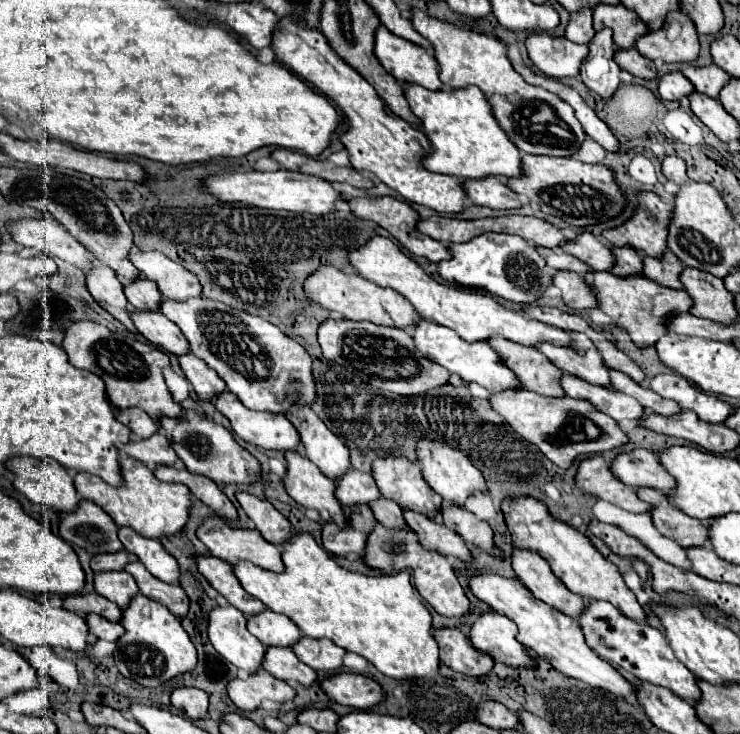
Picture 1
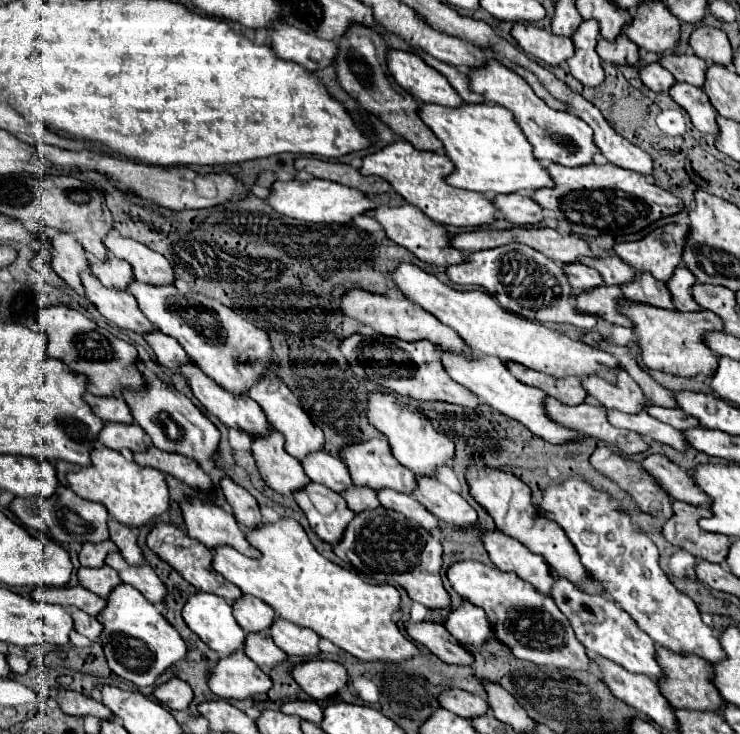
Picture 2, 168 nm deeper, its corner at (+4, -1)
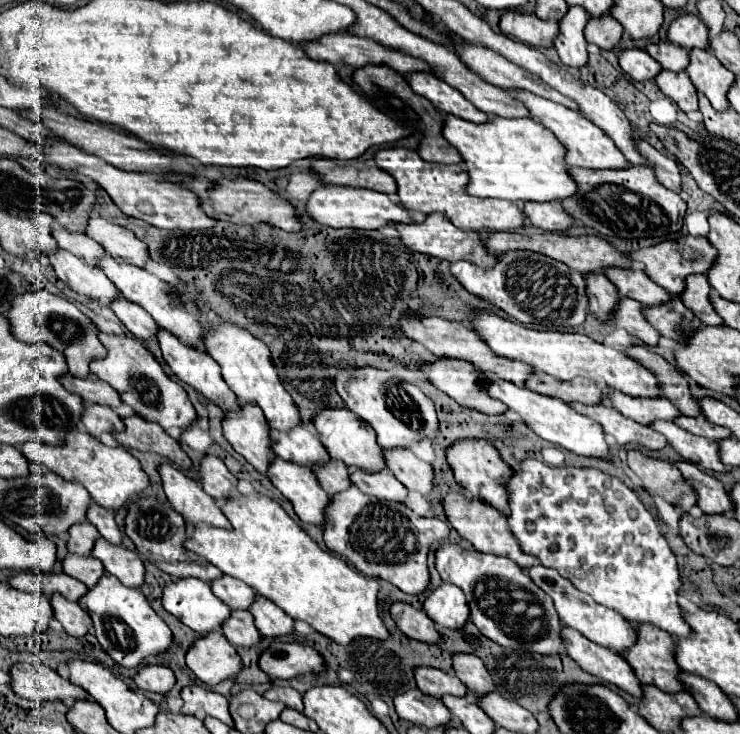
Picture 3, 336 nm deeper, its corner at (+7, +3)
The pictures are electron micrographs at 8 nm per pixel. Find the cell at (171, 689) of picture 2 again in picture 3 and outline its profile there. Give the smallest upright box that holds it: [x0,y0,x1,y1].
[133,664,175,694]

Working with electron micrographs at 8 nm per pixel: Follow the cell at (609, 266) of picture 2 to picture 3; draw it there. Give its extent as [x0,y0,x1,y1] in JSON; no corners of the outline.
[605,270,675,306]

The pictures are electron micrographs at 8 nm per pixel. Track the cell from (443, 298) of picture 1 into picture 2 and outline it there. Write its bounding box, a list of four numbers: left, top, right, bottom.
[390,262,618,380]

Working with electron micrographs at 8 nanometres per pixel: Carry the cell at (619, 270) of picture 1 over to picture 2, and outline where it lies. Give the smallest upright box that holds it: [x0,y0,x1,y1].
[620,272,674,308]

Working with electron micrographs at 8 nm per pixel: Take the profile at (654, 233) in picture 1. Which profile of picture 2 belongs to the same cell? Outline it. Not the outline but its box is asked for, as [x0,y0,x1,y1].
[614,224,686,282]

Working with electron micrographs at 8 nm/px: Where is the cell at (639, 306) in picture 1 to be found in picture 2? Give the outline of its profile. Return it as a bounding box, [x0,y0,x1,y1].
[618,300,722,376]

